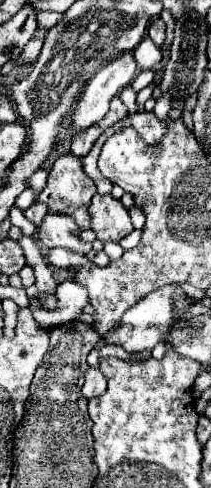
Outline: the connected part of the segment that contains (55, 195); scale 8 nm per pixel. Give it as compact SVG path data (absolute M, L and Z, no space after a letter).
M72 152L60 156L48 174L48 184L36 198L54 212L64 212L76 218L82 230L90 228L90 200L96 194L94 182L82 170L82 158Z

